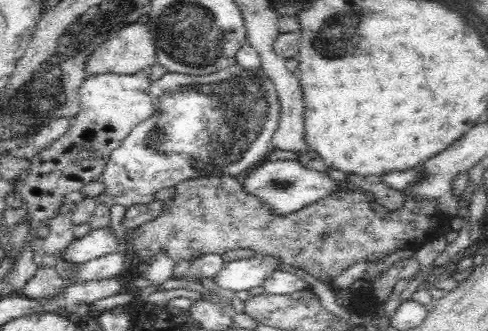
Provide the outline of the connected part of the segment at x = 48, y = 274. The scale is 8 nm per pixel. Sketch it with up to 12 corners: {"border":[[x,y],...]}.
{"border":[[41,267],[19,294],[50,300],[63,295],[65,283],[55,268]]}

